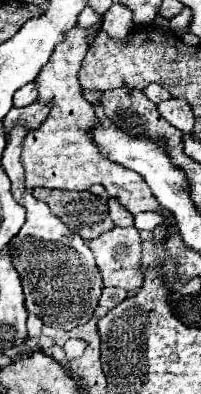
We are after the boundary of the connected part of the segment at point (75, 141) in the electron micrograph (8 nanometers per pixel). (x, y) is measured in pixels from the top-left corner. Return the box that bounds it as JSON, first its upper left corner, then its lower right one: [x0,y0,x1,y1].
[22,24,170,244]

